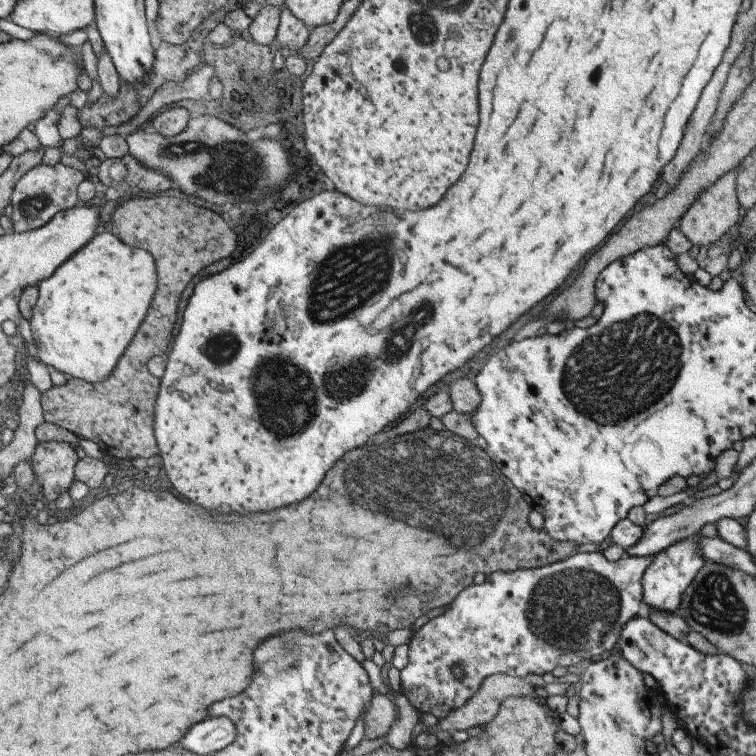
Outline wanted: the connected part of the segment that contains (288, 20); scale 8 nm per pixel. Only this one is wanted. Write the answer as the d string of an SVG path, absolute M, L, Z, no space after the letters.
M284 8L280 13L280 24L277 30L276 40L284 47L284 51L295 54L304 48L308 42L311 30L290 12Z

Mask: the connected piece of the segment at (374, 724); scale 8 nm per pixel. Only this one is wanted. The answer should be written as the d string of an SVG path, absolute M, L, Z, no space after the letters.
M372 691L371 703L364 715L364 739L375 740L386 736L398 717L392 695Z

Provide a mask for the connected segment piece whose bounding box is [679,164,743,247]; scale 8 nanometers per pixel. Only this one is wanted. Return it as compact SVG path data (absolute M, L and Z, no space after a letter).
M741 164L730 173L724 174L724 177L696 198L696 202L682 216L679 229L693 245L702 247L724 239L728 233L735 231L735 227L742 220L743 210L739 206L735 190L735 180L740 166Z

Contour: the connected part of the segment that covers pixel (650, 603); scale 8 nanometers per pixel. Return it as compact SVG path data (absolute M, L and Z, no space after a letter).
M694 534L694 536L688 536L676 544L672 544L656 553L656 560L650 562L650 566L644 572L641 583L643 586L643 598L644 602L650 610L660 610L660 612L670 612L674 614L680 606L680 600L682 600L682 594L688 590L688 586L692 584L692 580L696 578L696 574L700 572L700 568L704 566L705 560L700 552L700 538L701 535Z

